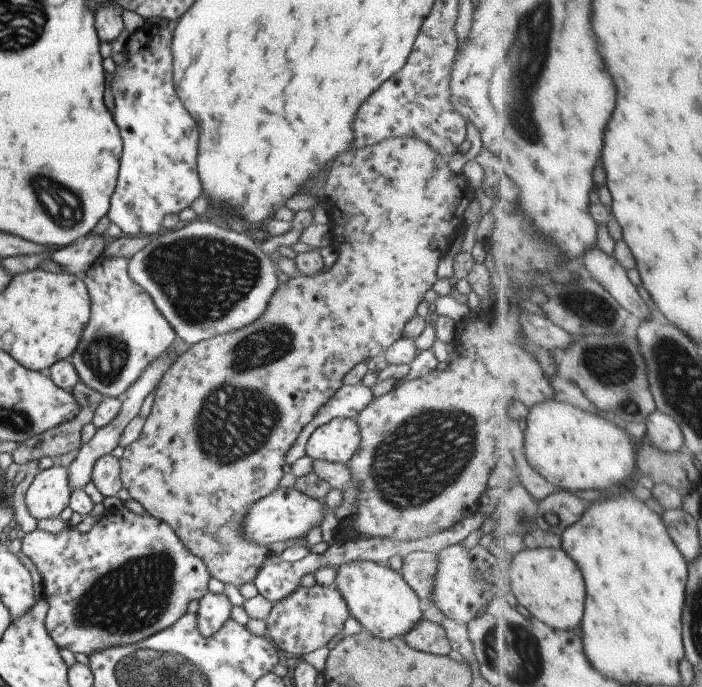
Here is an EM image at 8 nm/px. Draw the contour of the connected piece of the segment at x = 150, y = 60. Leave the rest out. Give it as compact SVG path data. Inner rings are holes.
M146 22L140 30L128 35L126 41L122 43L122 51L127 56L127 64L124 67L117 66L116 75L110 74L112 77L112 89L114 92L114 120L115 124L120 128L122 134L122 142L124 142L124 150L120 156L120 170L117 177L117 186L115 187L113 196L111 197L111 206L107 213L110 223L120 226L124 237L143 237L148 235L158 235L164 231L164 222L169 215L179 214L187 207L190 207L192 202L203 194L203 187L199 178L199 171L197 170L198 156L198 128L194 124L194 120L190 118L190 114L184 110L180 98L176 96L176 88L174 88L174 58L172 55L172 38L173 33L170 30L164 30L167 27L165 23L158 25L151 25Z

